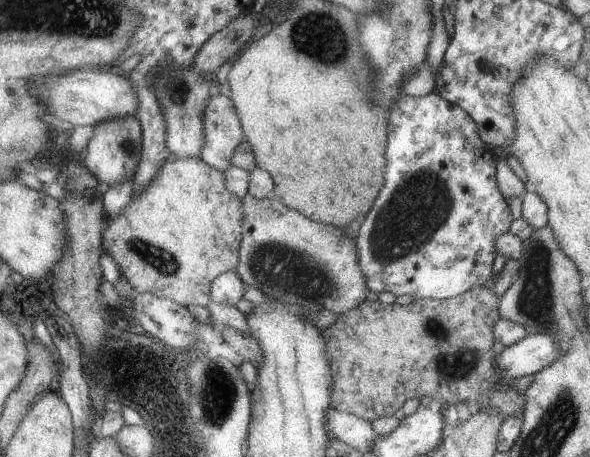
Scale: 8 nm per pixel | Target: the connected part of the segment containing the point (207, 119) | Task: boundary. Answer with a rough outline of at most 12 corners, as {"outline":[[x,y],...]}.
{"outline":[[216,96],[203,114],[199,156],[223,173],[244,140],[233,100]]}

